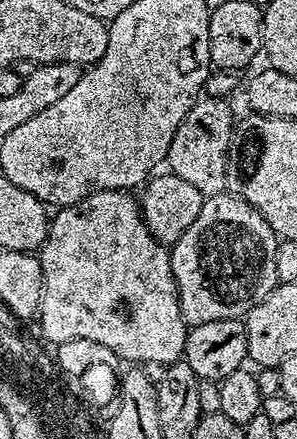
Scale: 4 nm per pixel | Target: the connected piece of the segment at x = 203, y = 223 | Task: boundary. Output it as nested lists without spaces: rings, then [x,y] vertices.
[[[229,191],[203,199],[196,222],[170,248],[178,305],[187,325],[245,317],[278,287],[276,250],[280,237],[252,205]]]

